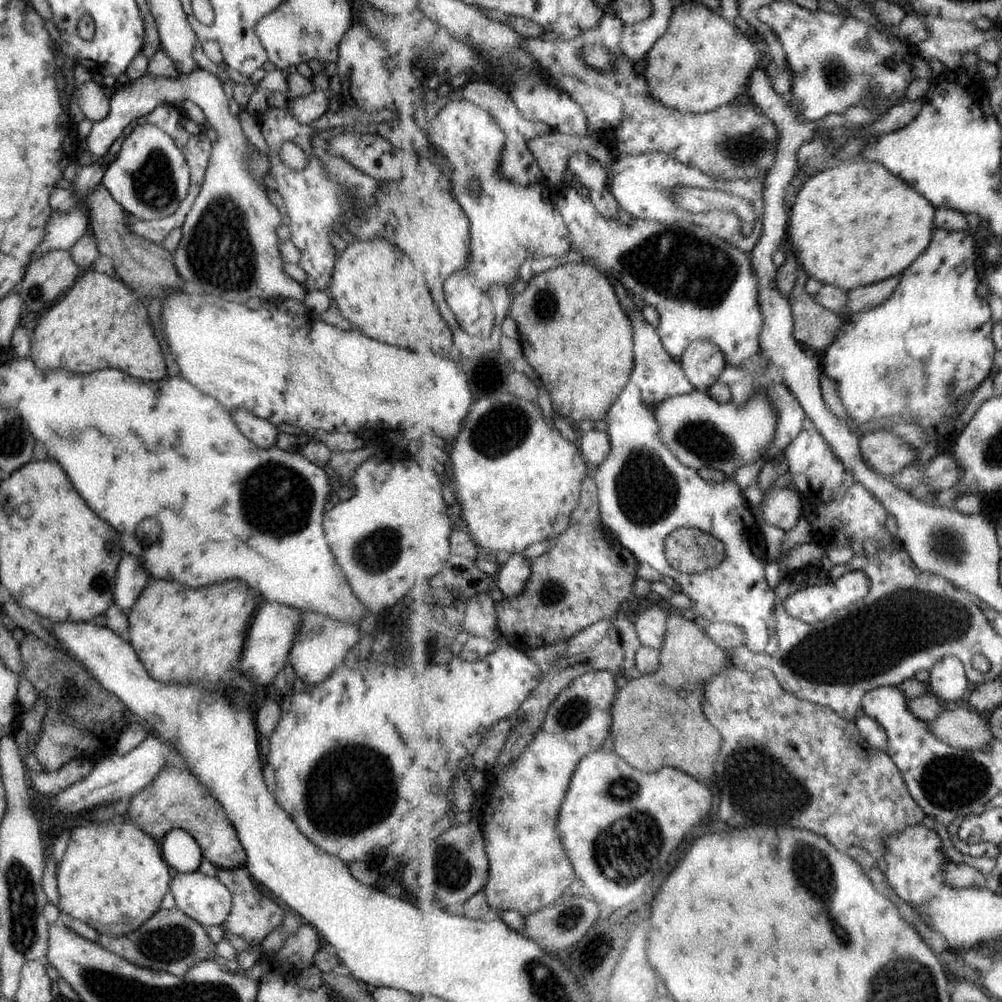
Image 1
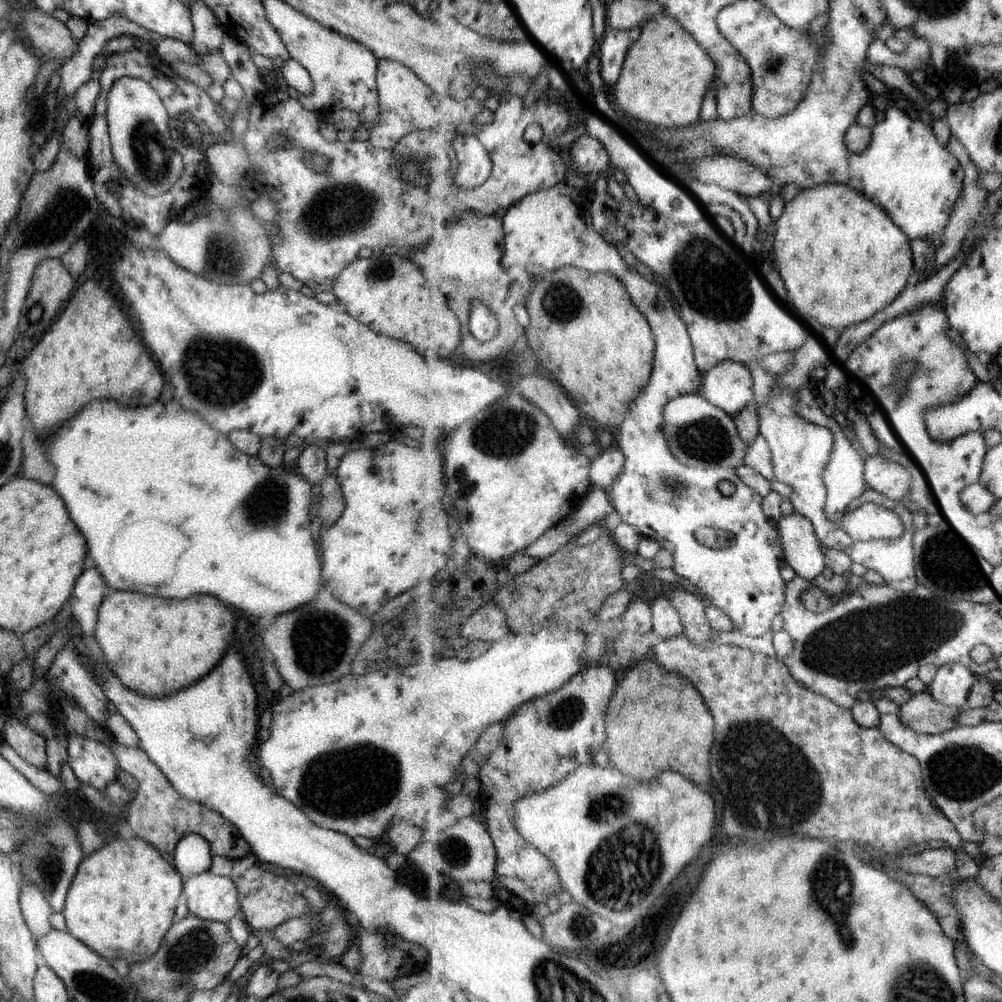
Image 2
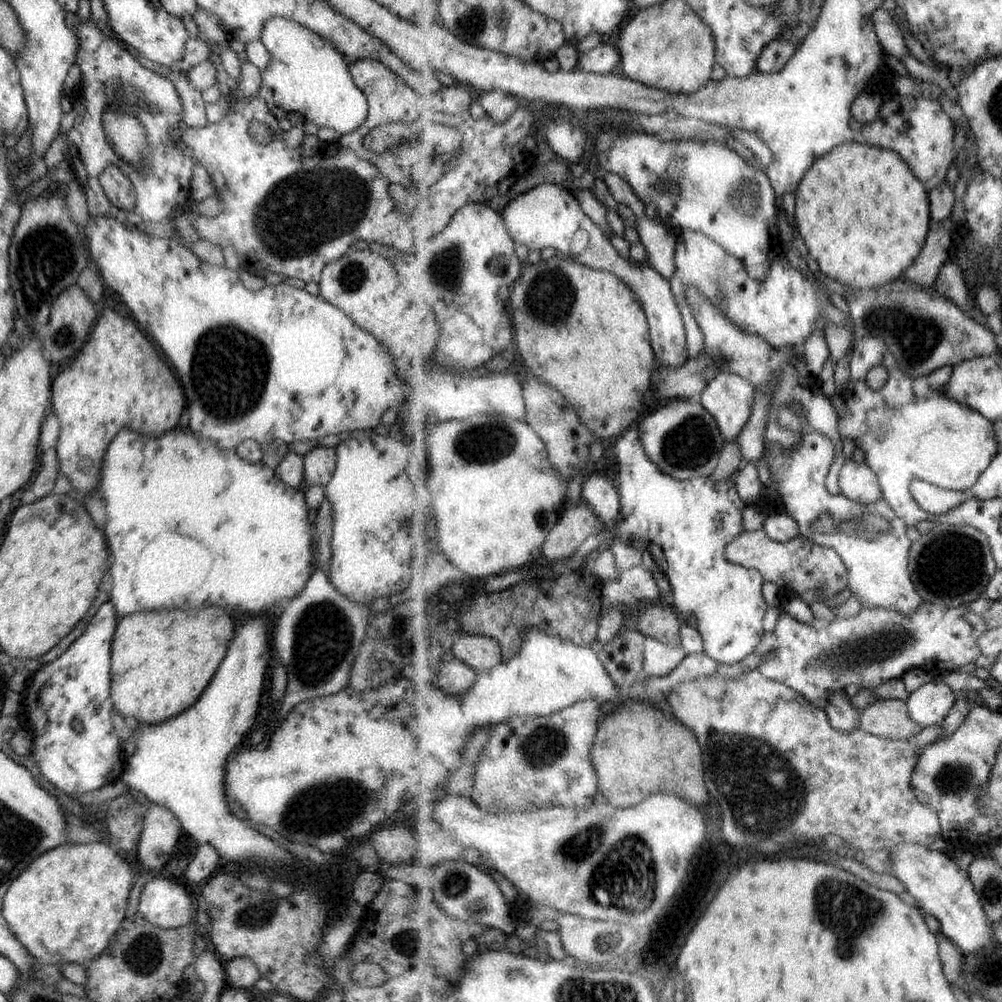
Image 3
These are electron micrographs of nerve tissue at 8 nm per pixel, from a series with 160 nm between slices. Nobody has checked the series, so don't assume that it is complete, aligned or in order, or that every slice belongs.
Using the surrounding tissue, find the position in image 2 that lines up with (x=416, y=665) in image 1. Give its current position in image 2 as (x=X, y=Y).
(x=423, y=674)

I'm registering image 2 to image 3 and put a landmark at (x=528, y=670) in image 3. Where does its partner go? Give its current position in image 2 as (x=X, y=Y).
(x=536, y=644)

